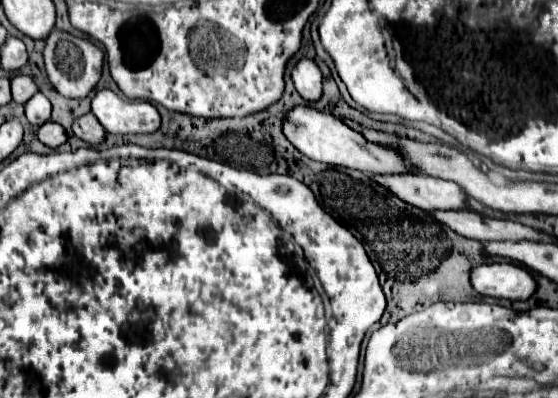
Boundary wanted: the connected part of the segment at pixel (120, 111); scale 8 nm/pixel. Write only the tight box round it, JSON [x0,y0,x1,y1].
[91,89,161,133]

